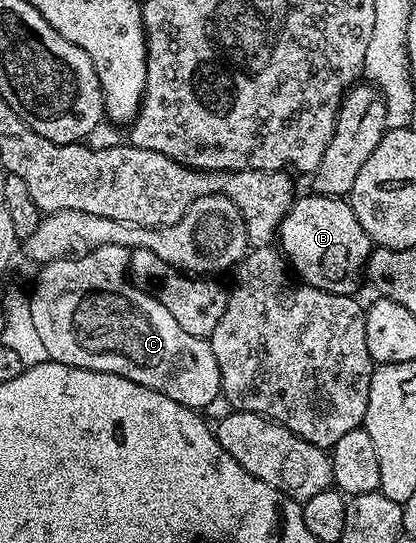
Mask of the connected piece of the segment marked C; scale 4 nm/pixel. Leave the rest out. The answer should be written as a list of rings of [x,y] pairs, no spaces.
[[[92,252],[74,258],[58,258],[52,262],[46,263],[42,267],[39,279],[35,282],[35,291],[30,291],[30,300],[32,304],[32,314],[34,327],[37,328],[38,335],[41,336],[42,343],[48,352],[50,361],[60,362],[66,366],[76,366],[86,370],[96,370],[97,372],[109,372],[117,376],[125,376],[145,388],[153,388],[161,392],[161,396],[169,396],[169,400],[177,400],[177,404],[185,404],[190,410],[203,412],[211,400],[221,394],[221,372],[217,368],[217,356],[213,356],[213,348],[210,341],[206,338],[189,336],[177,320],[173,320],[173,315],[165,309],[165,304],[161,304],[153,296],[149,296],[143,290],[139,289],[129,277],[129,258],[123,252]]]

